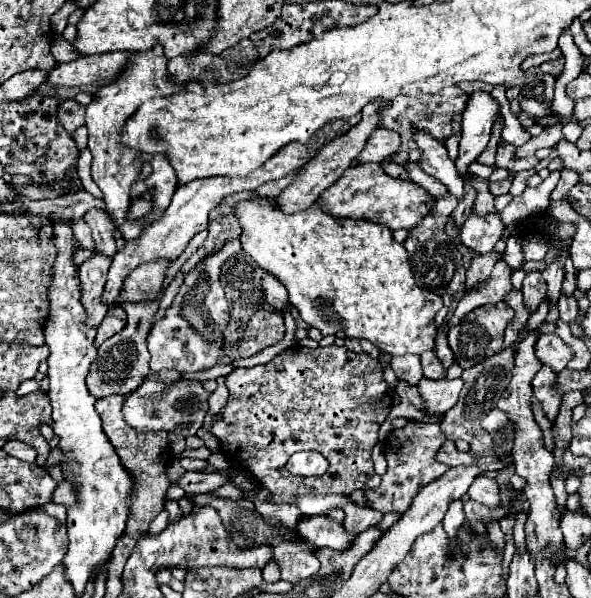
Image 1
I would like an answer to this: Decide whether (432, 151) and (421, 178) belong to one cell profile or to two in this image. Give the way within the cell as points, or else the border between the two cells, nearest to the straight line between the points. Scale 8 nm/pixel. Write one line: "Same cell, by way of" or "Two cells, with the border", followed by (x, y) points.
Two cells, with the border (419, 164), (421, 166), (421, 169), (425, 171), (425, 173), (432, 175), (435, 179), (438, 179), (438, 182), (441, 182), (446, 187), (447, 193)

